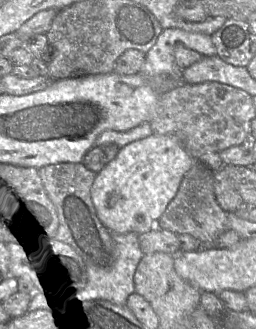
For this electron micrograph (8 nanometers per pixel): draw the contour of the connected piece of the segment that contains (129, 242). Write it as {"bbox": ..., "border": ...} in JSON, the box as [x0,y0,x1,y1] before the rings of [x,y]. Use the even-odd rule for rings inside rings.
{"bbox":[28,233,144,312],"border":[[[110,233],[115,246],[115,261],[110,267],[100,268],[95,265],[86,265],[88,275],[87,287],[82,292],[66,299],[51,299],[38,292],[34,292],[33,295],[30,295],[28,312],[35,310],[68,310],[97,300],[106,300],[116,305],[126,305],[128,297],[135,293],[134,275],[144,253],[140,248],[138,233]]]}

